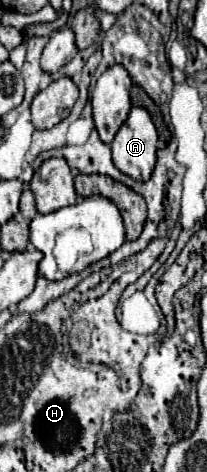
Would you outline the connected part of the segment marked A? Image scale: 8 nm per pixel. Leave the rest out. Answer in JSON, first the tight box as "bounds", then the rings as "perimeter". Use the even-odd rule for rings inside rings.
{"bounds":[112,107,156,181],"perimeter":[[[132,107],[126,123],[112,141],[112,159],[116,169],[134,181],[148,181],[156,165],[156,127],[142,107]]]}

